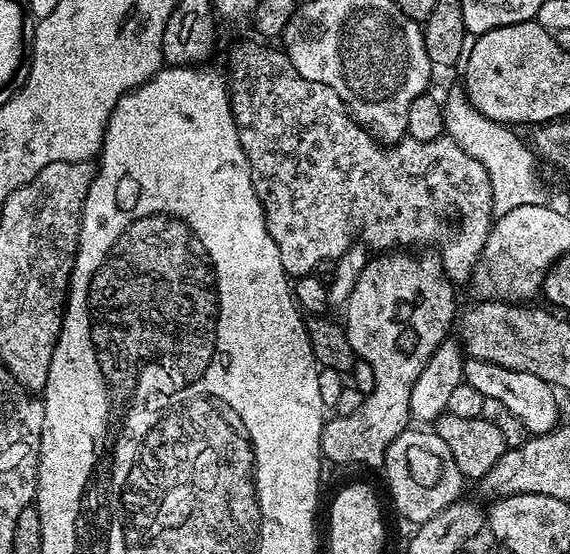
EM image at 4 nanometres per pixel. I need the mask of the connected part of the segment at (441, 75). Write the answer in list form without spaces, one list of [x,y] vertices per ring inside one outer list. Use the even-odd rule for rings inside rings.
[[[452,64],[431,65],[431,84],[437,88],[447,87],[446,99],[441,102],[444,133],[453,139],[472,158],[481,163],[489,175],[492,186],[493,211],[502,216],[516,207],[545,205],[549,202],[548,191],[538,176],[533,148],[522,141],[515,128],[502,125],[480,115],[467,99],[465,84],[461,82],[459,68]]]

